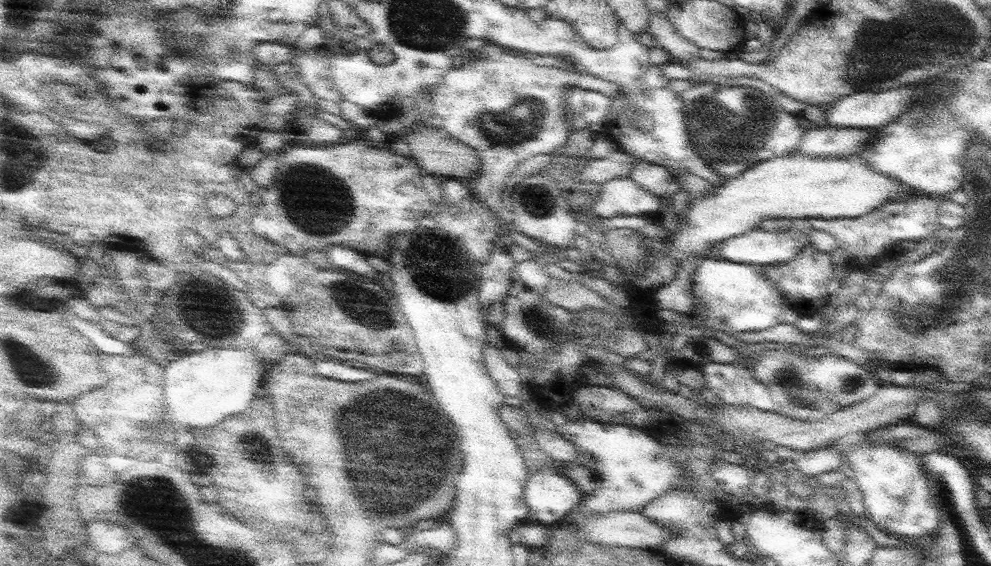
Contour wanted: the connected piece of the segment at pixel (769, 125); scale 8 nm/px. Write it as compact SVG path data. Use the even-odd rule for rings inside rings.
M706 81L692 84L680 96L694 150L725 180L740 176L764 160L792 155L805 135L807 126L801 117L786 112L771 96L752 87L723 87Z

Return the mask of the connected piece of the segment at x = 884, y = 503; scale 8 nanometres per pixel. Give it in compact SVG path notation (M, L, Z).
M866 438L850 446L846 451L846 458L850 468L855 472L853 479L859 486L864 499L865 515L870 518L880 530L892 536L923 537L936 535L941 526L938 505L932 501L928 477L922 468L920 454L904 450L901 446L874 445L868 443Z

